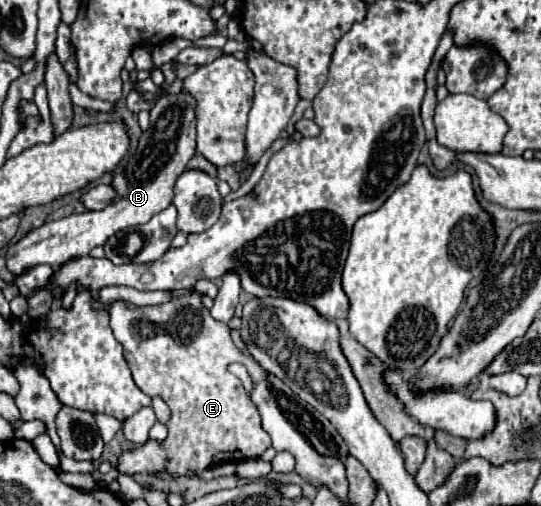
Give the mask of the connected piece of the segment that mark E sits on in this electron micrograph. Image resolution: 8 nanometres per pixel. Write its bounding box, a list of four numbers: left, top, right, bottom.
[109,288,271,476]

